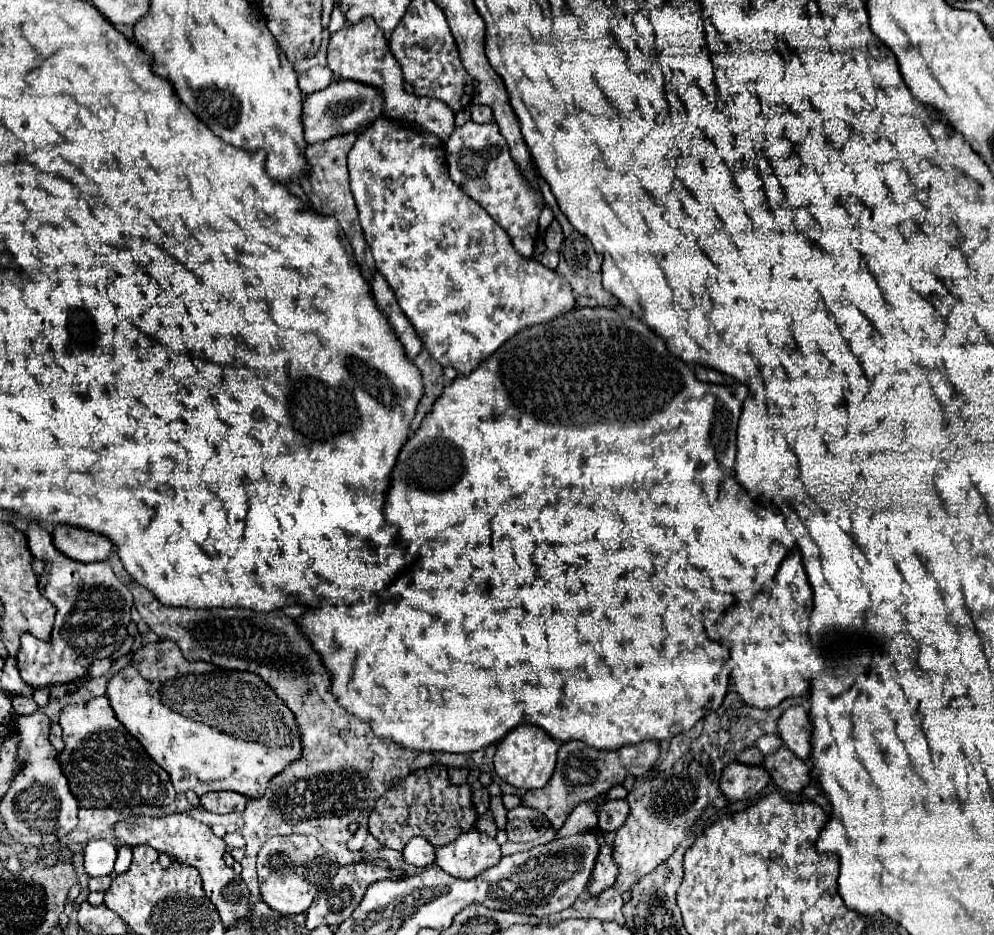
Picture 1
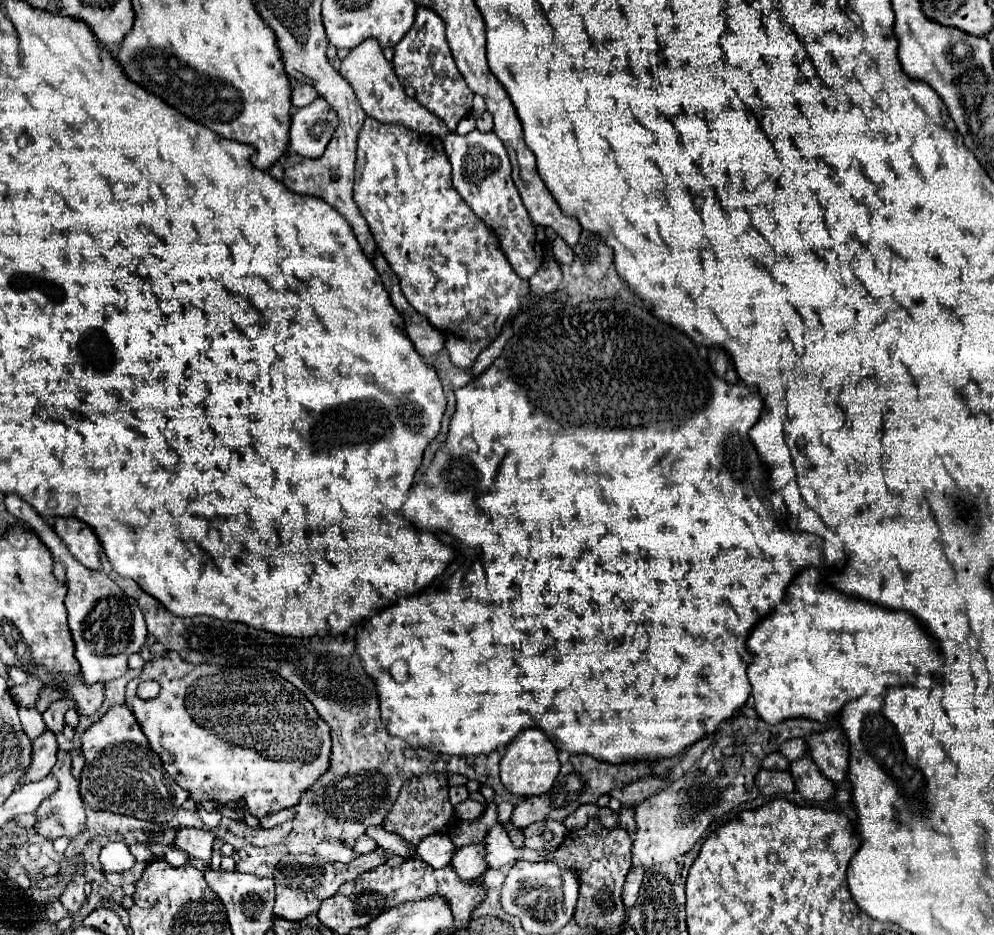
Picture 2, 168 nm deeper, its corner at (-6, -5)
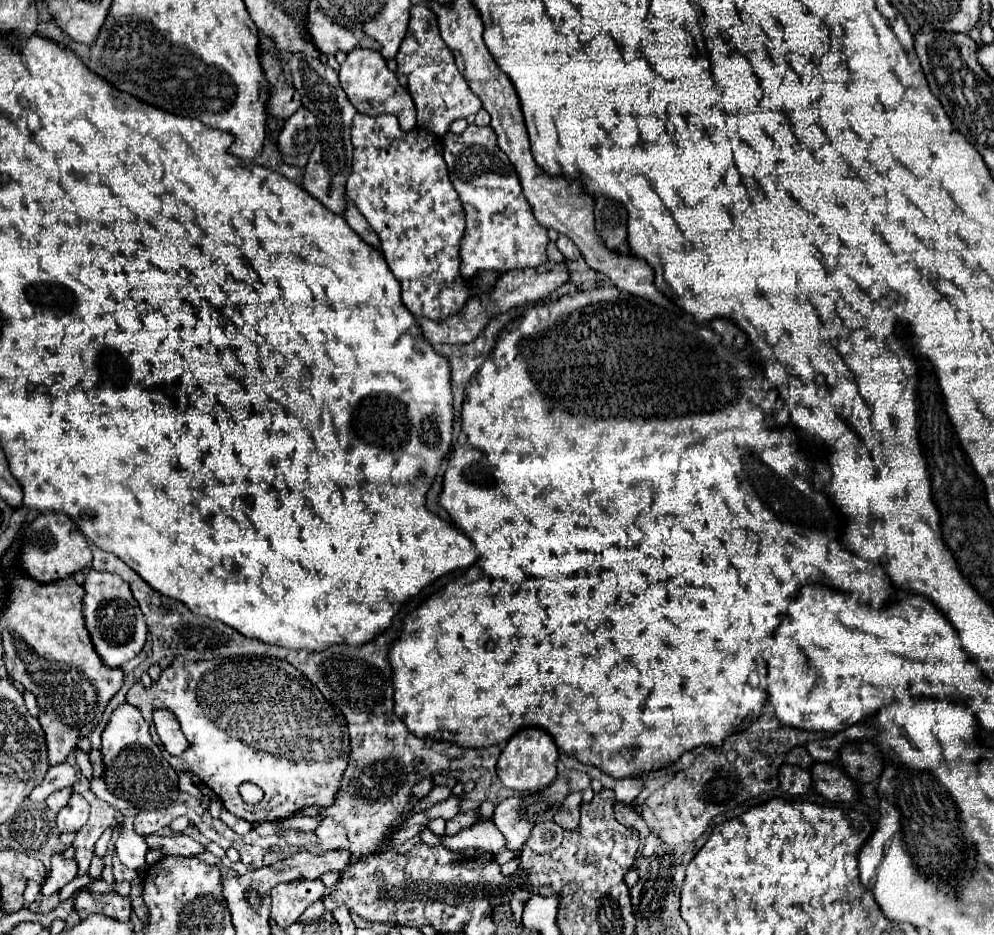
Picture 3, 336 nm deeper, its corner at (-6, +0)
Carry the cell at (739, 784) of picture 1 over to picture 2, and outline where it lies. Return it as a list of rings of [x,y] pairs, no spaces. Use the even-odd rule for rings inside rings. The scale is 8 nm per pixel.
[[[762,769],[756,775],[756,785],[762,795],[782,795],[794,791],[794,781],[790,771],[778,771],[778,769],[772,771]]]

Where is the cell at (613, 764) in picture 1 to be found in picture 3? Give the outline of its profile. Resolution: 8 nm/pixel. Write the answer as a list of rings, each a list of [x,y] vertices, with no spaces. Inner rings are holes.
[[[556,778],[550,786],[534,792],[534,794],[528,794],[528,796],[512,796],[504,802],[500,802],[496,806],[496,812],[494,812],[494,824],[496,828],[504,834],[506,838],[506,846],[508,850],[520,850],[522,844],[528,840],[530,836],[530,830],[534,824],[538,822],[544,822],[544,820],[552,820],[556,812],[560,812],[562,804],[564,804],[564,798],[570,794],[570,782],[566,778]]]

